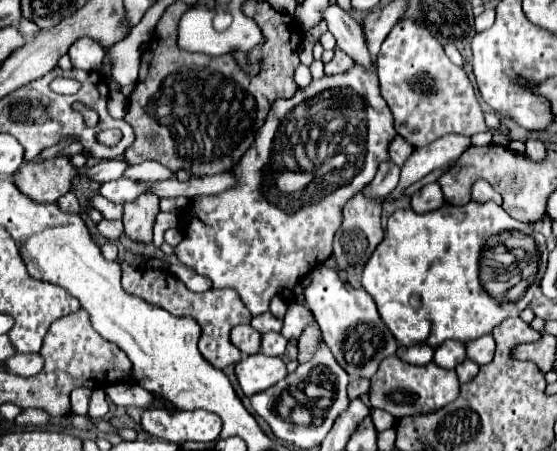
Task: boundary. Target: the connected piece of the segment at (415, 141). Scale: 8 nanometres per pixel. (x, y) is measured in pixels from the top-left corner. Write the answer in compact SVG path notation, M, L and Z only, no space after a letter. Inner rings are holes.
M400 19L384 39L378 53L378 77L380 95L386 99L394 117L394 129L412 147L424 147L448 133L472 137L474 133L489 131L502 134L509 142L513 141L502 123L497 130L487 127L464 69L456 67L446 57L440 41L414 19Z

